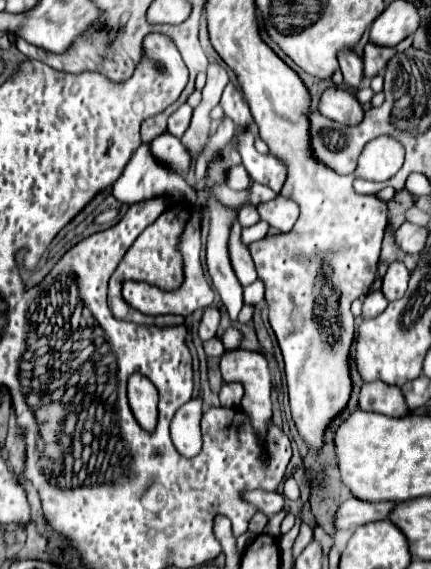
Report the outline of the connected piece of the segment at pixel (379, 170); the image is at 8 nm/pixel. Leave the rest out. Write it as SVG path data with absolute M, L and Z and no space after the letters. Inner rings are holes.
M378 137L370 141L360 159L354 173L362 173L358 177L370 181L388 181L404 163L404 147L392 137Z

